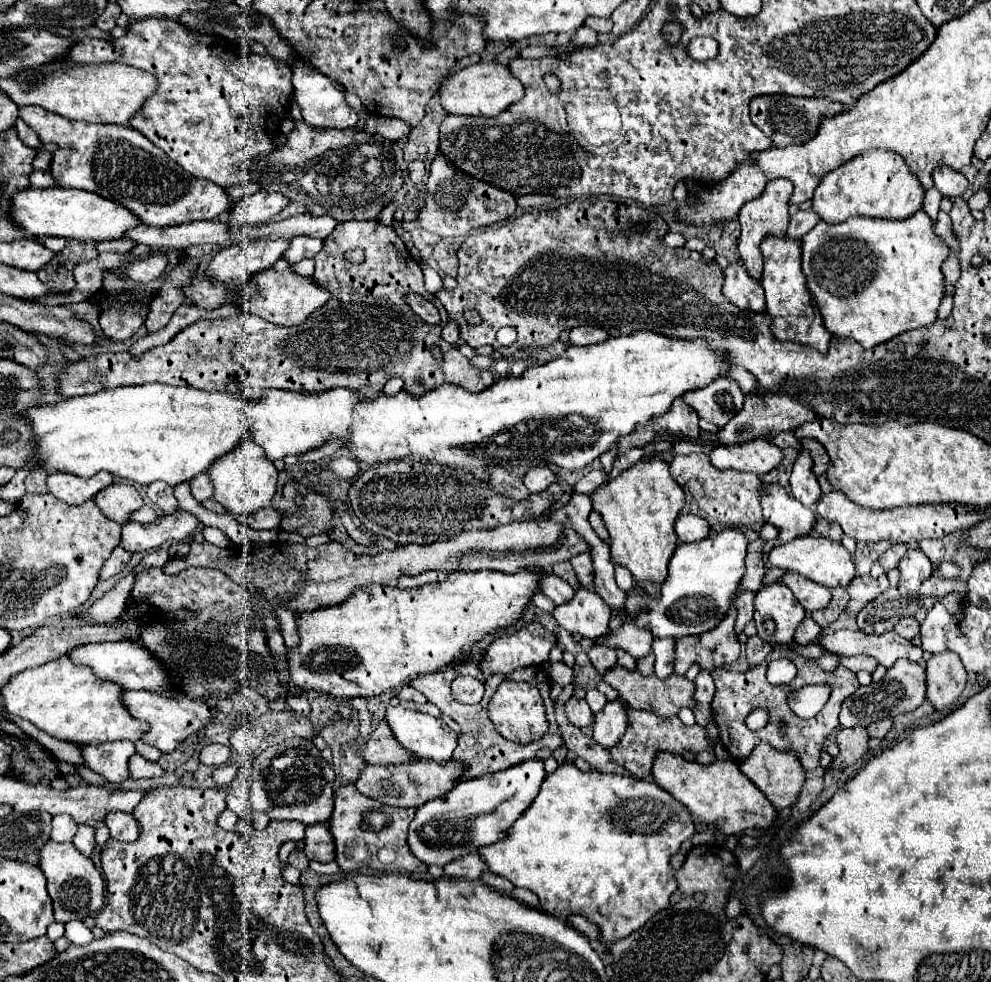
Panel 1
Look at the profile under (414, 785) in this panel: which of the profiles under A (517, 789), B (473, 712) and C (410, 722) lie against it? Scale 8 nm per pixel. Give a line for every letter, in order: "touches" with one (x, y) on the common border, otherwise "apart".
A: touches (438, 797)
B: touches (464, 767)
C: touches (434, 760)

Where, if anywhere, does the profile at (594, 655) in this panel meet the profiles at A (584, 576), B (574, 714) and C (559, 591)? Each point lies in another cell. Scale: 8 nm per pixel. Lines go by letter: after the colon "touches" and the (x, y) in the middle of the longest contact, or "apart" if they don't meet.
A: apart
B: apart
C: apart

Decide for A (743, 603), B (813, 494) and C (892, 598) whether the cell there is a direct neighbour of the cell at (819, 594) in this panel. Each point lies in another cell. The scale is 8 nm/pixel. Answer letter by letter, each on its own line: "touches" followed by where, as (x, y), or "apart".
A: apart
B: apart
C: apart

